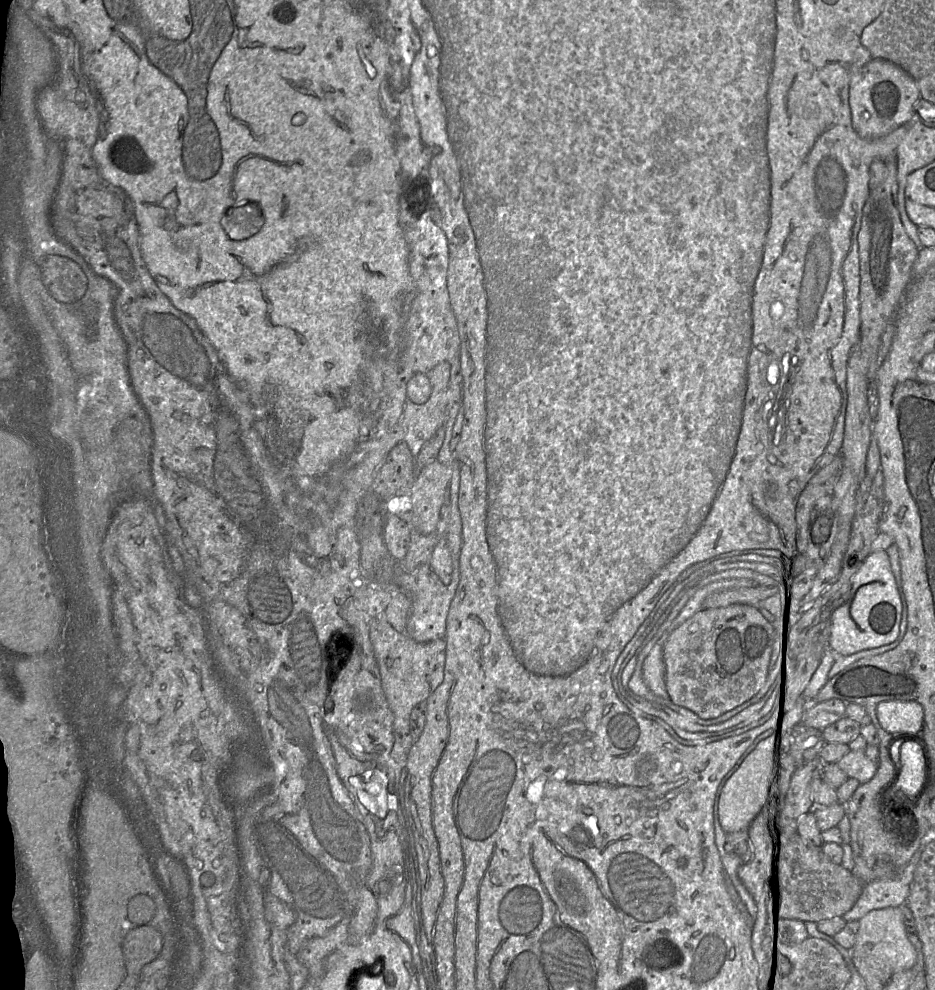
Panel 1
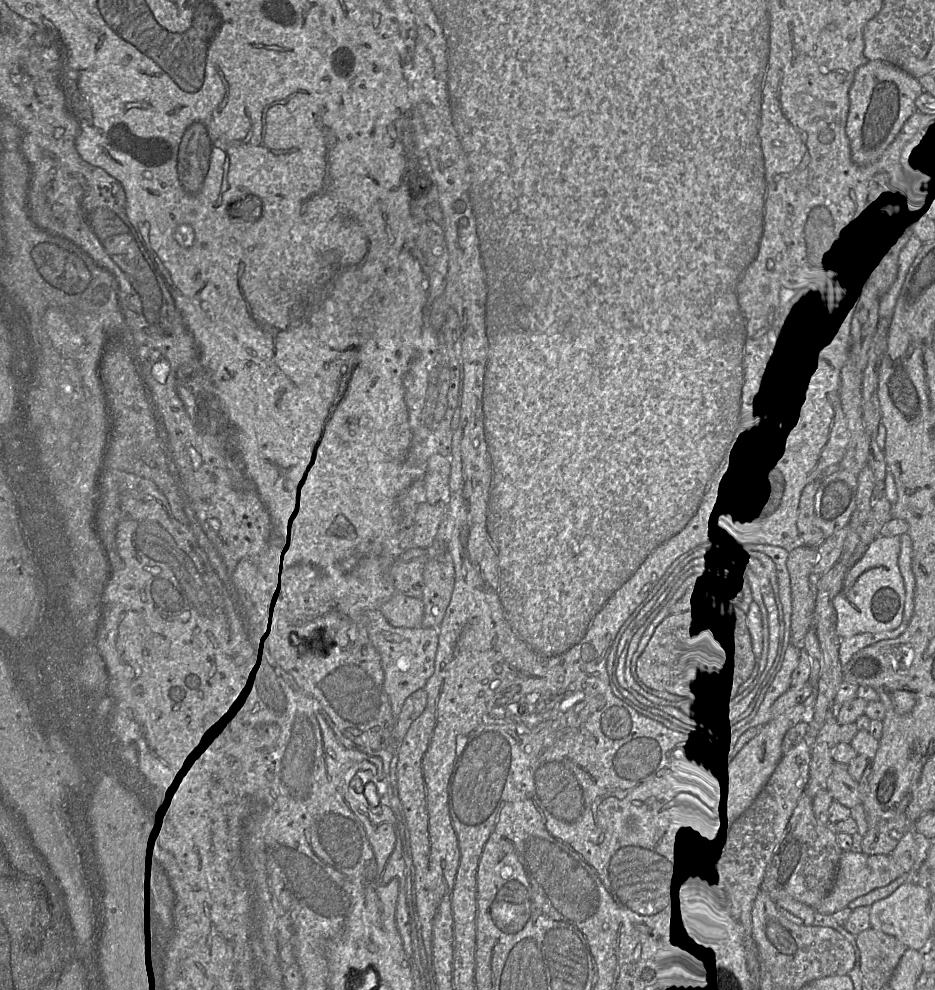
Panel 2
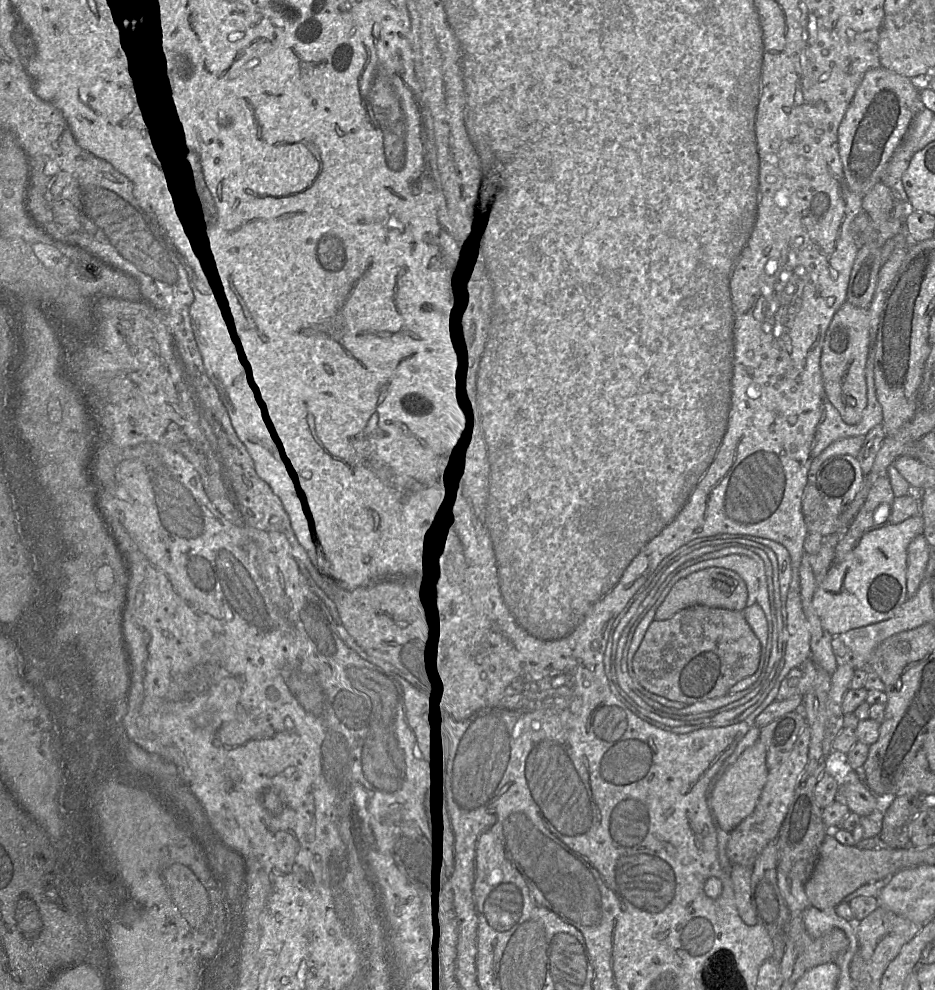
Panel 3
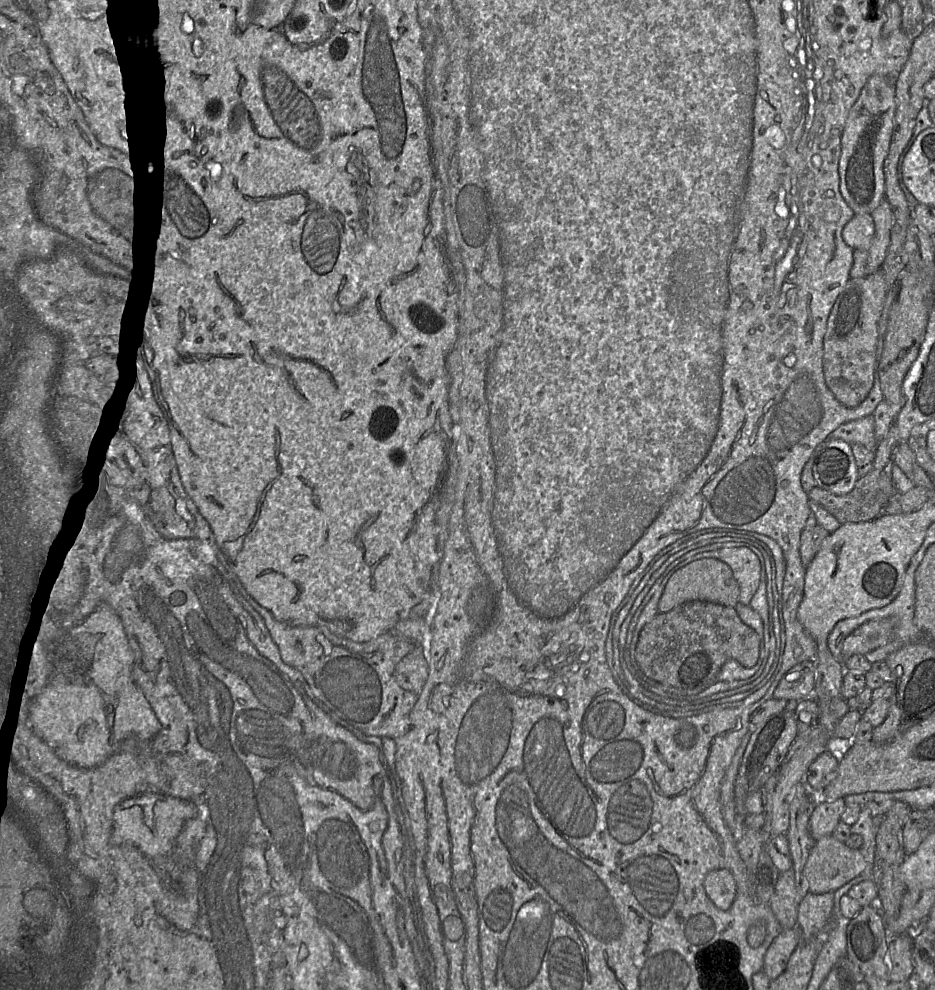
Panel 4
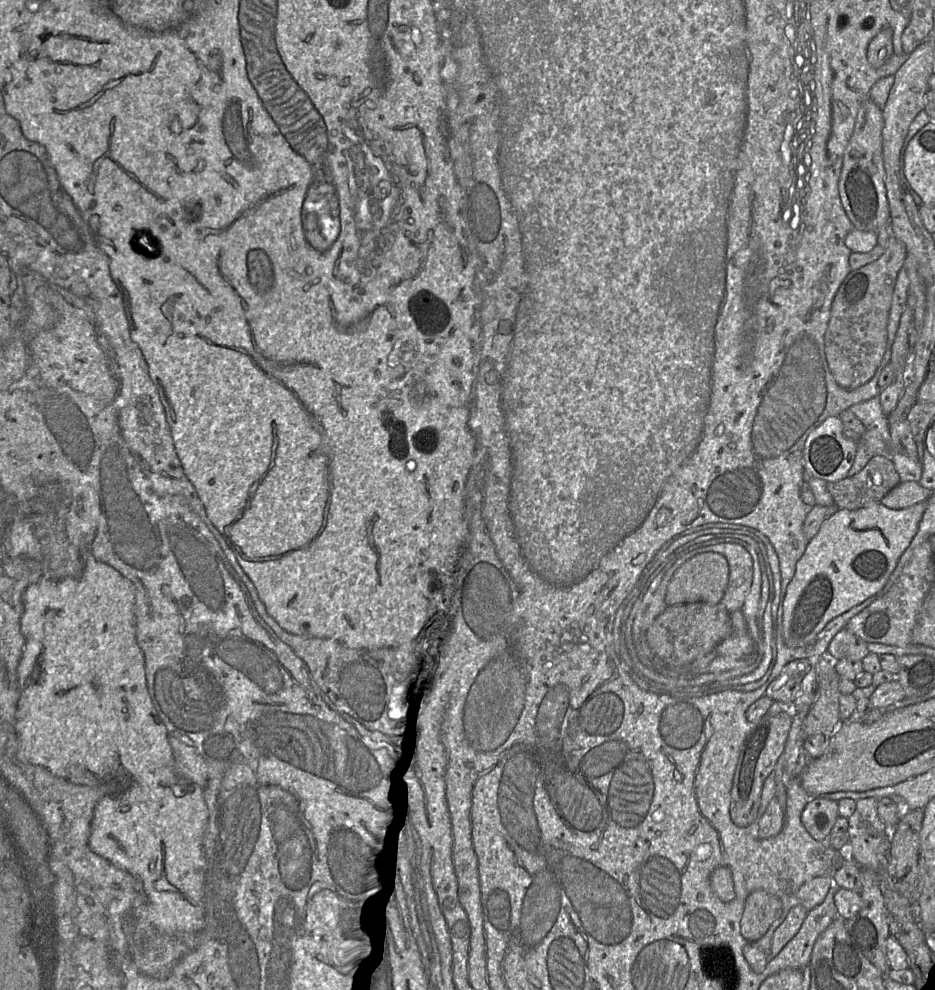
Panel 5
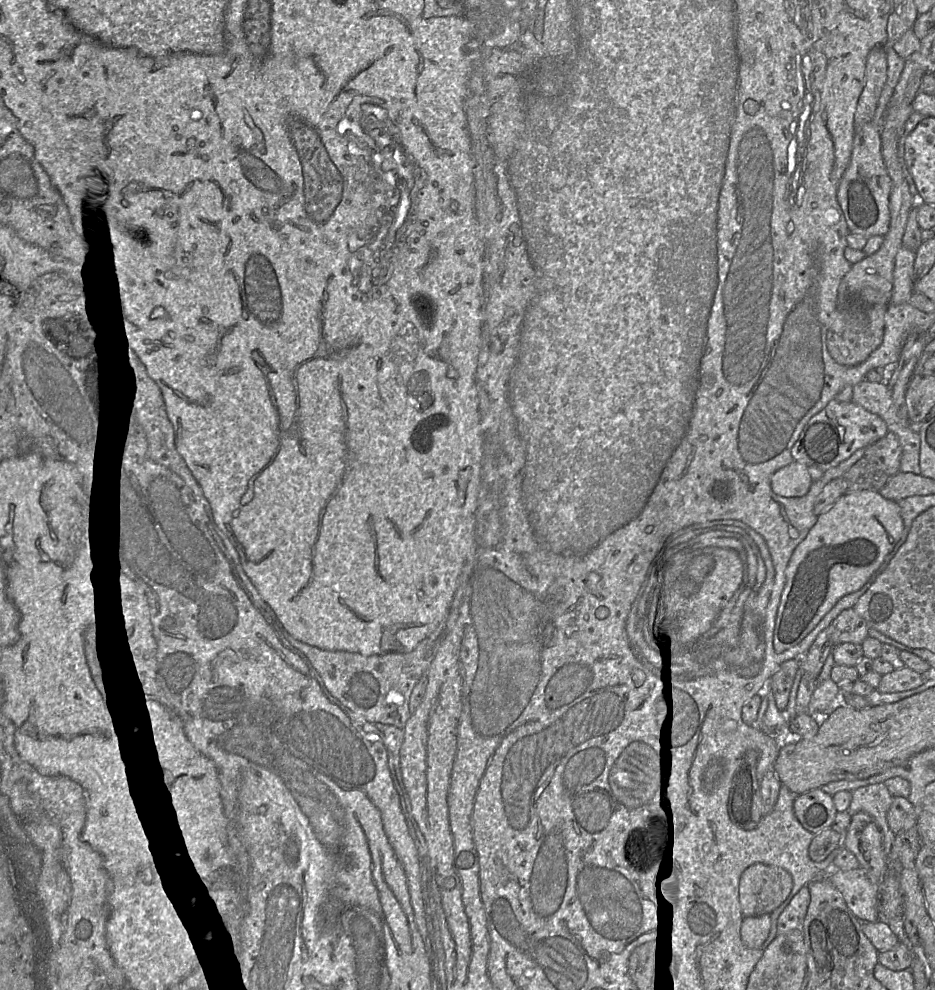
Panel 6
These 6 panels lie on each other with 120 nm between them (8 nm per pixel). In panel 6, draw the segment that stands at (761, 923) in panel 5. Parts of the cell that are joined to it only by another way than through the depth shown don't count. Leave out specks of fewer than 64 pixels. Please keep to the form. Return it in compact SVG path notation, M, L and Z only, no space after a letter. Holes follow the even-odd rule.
M755 863L740 877L739 903L744 917L772 913L787 898L793 886L785 869Z

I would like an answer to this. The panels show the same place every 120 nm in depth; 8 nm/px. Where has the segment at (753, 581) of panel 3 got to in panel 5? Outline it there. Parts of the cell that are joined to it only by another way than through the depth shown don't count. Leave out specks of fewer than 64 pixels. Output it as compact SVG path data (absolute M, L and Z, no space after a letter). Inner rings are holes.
M722 543L710 545L707 552L723 555L729 564L729 583L721 604L729 612L741 610L753 581L753 559L741 544Z

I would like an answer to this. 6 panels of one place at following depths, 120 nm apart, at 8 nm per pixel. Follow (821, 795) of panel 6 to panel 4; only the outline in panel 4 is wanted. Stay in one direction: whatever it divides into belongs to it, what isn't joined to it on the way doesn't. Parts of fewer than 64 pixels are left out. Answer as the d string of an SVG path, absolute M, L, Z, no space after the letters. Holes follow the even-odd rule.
M844 799L819 800L815 804L809 818L809 830L815 841L833 833L846 806Z

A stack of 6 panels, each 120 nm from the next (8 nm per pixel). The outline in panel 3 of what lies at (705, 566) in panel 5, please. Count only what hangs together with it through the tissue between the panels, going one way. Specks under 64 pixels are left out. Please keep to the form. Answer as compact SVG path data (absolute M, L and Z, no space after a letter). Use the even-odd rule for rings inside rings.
M710 567L679 579L656 610L656 620L666 620L677 612L695 605L743 611L747 606L748 590L745 581L735 571Z

